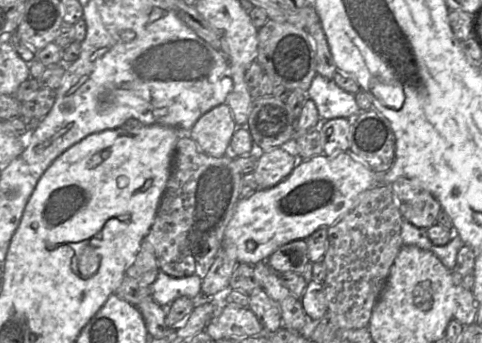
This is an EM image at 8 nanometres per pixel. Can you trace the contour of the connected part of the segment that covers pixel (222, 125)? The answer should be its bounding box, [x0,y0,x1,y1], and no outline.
[182,103,239,157]

